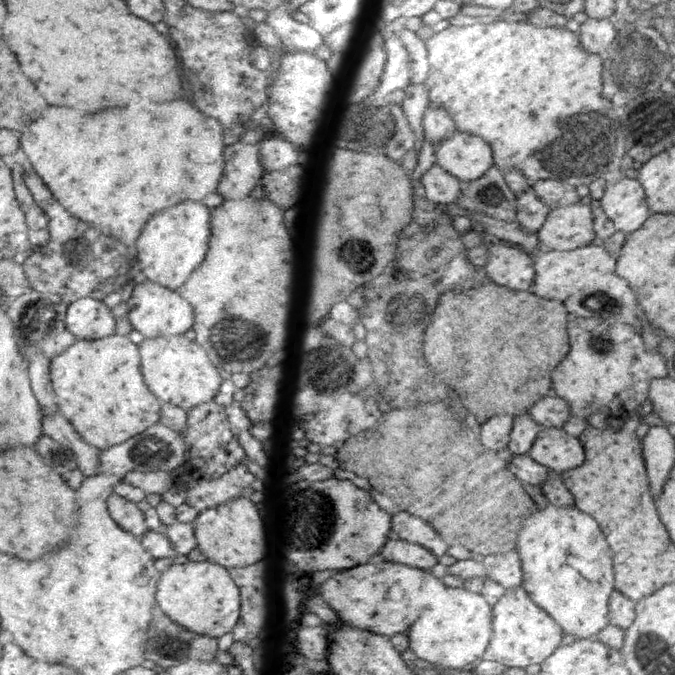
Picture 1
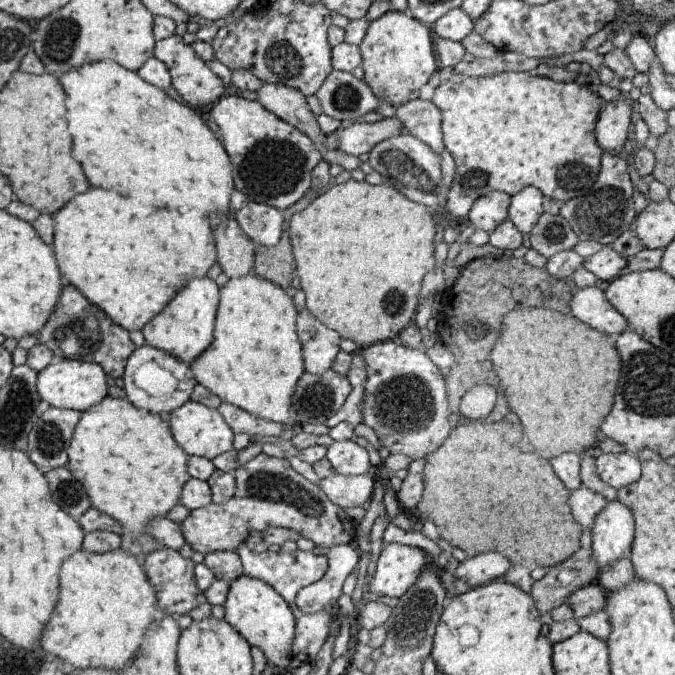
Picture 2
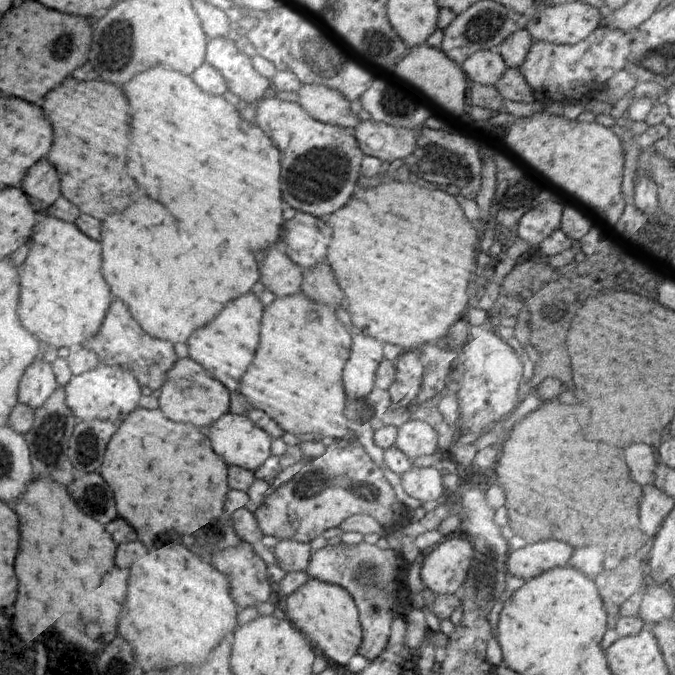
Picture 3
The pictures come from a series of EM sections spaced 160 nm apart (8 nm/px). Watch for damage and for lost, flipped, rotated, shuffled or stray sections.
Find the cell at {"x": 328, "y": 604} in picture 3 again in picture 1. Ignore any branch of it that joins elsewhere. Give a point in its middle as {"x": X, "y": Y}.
{"x": 233, "y": 536}

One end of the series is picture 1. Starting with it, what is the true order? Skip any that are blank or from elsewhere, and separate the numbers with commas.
1, 2, 3

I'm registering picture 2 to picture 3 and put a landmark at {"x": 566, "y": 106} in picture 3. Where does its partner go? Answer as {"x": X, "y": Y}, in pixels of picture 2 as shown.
{"x": 534, "y": 68}

